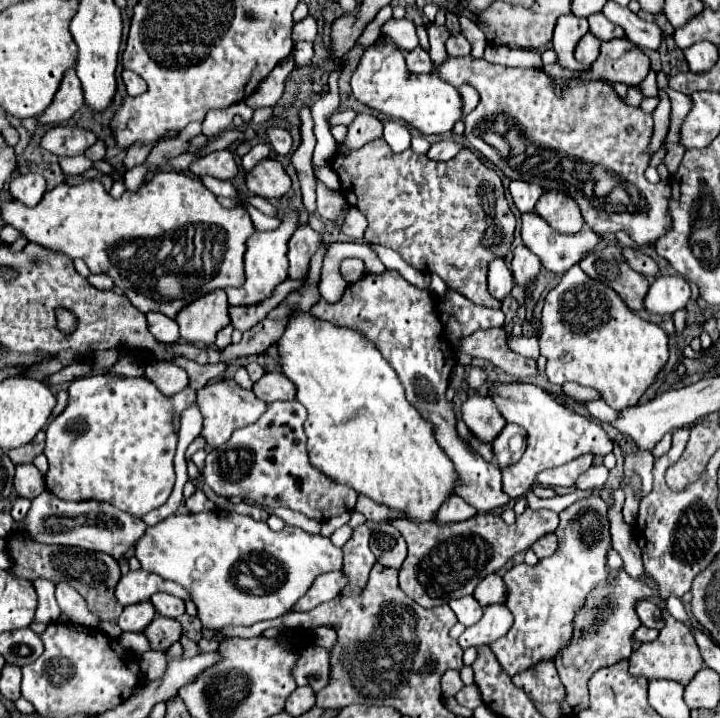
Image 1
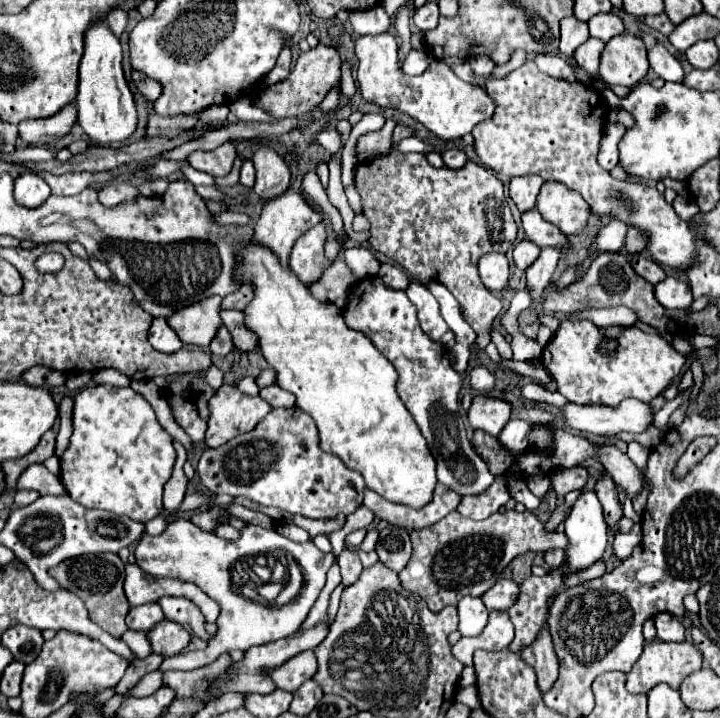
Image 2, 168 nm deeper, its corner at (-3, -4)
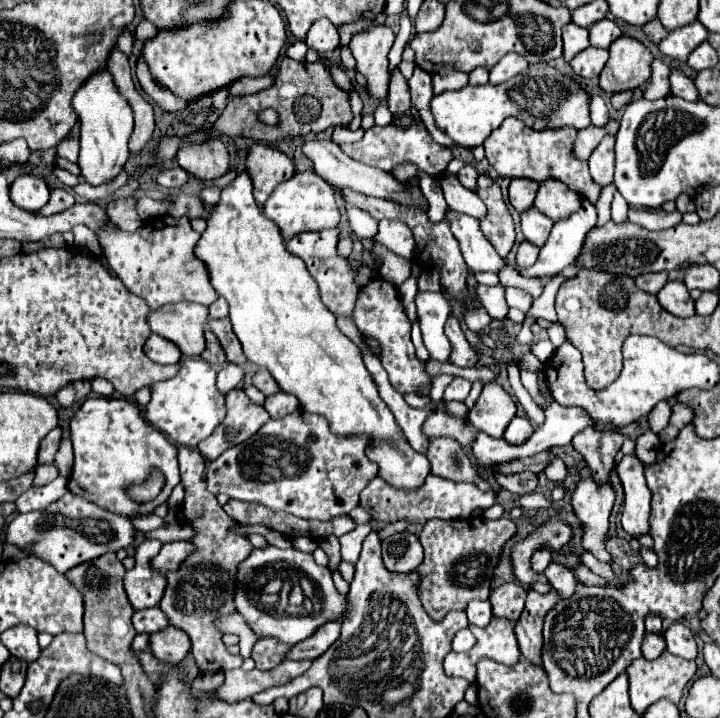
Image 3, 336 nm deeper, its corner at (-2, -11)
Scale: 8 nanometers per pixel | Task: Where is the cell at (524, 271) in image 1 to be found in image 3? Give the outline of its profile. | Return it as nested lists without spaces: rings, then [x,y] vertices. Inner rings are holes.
[[[524,240],[524,242],[518,246],[518,254],[516,254],[518,266],[520,266],[520,268],[528,268],[528,266],[532,266],[532,264],[536,262],[536,258],[538,258],[538,248],[536,248],[534,244],[530,244],[530,242]]]

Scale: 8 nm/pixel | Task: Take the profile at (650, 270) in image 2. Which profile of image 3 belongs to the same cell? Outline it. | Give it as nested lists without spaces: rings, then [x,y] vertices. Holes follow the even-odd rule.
[[[658,272],[658,274],[640,274],[636,278],[636,286],[648,294],[656,294],[668,280],[666,272]]]

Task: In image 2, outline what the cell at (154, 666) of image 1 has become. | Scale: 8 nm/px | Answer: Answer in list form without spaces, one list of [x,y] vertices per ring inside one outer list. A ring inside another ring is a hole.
[[[129,629],[121,639],[129,645],[129,649],[133,649],[135,657],[143,659],[143,657],[151,655],[151,643],[147,639],[147,633],[143,633],[143,631],[131,631]]]

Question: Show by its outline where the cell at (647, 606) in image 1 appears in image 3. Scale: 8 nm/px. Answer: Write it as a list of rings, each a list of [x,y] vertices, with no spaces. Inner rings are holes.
[[[676,622],[672,624],[666,632],[664,632],[664,640],[666,640],[666,650],[676,654],[676,656],[682,656],[682,658],[690,658],[694,660],[696,658],[696,642],[694,642],[694,636],[690,632],[690,628],[686,628],[684,624]]]

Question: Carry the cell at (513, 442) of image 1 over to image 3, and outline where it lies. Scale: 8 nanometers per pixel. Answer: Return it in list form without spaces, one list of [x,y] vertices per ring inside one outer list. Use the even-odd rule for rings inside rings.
[[[516,416],[516,418],[508,424],[508,428],[506,428],[506,432],[504,432],[504,438],[506,438],[510,444],[520,446],[520,444],[524,444],[524,440],[528,440],[528,438],[532,436],[532,432],[534,432],[532,424],[530,424],[526,418]]]

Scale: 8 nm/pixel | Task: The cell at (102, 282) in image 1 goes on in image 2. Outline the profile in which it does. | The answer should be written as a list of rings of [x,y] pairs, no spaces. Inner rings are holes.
[[[89,257],[89,265],[91,265],[91,269],[95,271],[95,275],[97,275],[99,279],[109,279],[109,277],[111,277],[111,271],[109,271],[109,267],[107,267],[103,261],[99,261],[99,259],[95,259],[95,257]]]

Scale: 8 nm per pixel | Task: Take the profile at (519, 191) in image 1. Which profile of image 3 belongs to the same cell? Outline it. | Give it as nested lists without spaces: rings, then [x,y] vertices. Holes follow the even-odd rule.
[[[514,178],[510,182],[510,204],[518,210],[524,212],[534,206],[534,196],[538,192],[538,182],[528,180],[528,178]]]

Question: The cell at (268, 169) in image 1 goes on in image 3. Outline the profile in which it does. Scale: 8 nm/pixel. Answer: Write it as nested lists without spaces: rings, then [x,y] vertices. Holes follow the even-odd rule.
[[[256,142],[246,158],[246,172],[254,182],[254,198],[262,206],[272,190],[294,176],[292,160],[274,146]]]

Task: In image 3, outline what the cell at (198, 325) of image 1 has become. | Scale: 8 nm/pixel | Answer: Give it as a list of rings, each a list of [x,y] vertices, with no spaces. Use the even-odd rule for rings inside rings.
[[[194,302],[166,304],[164,308],[148,314],[150,330],[174,342],[184,356],[200,356],[204,352],[206,320],[208,308]]]

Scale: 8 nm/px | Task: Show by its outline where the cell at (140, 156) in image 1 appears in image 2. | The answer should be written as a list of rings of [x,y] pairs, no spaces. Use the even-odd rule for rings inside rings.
[[[151,113],[149,125],[147,125],[147,135],[157,135],[159,131],[165,133],[167,137],[175,137],[177,133],[185,129],[195,129],[199,125],[199,113],[193,115],[157,115]]]

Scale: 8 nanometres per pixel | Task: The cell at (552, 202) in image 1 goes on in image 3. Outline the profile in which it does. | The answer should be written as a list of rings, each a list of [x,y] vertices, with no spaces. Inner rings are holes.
[[[546,180],[540,184],[534,206],[550,220],[560,222],[580,210],[580,196],[560,180]]]

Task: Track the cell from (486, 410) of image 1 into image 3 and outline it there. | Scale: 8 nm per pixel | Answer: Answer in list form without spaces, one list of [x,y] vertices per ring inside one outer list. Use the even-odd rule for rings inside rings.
[[[488,382],[474,408],[470,410],[468,422],[492,438],[502,438],[506,426],[514,416],[514,400],[502,390],[502,386],[498,386],[496,382]]]

